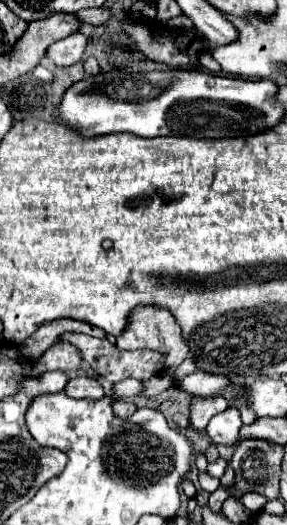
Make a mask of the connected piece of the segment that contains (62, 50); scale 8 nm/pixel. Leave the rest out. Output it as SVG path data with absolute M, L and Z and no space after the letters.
M76 32L48 46L46 58L52 60L56 66L72 66L82 60L84 48L86 48L86 36L82 32Z

